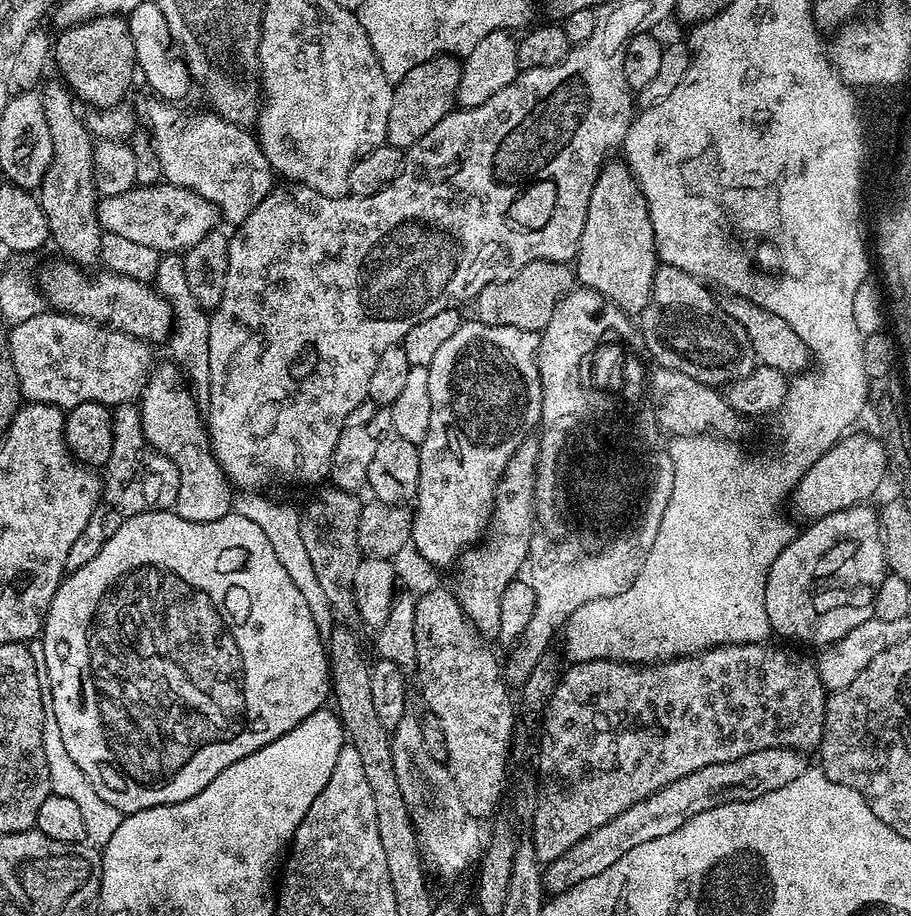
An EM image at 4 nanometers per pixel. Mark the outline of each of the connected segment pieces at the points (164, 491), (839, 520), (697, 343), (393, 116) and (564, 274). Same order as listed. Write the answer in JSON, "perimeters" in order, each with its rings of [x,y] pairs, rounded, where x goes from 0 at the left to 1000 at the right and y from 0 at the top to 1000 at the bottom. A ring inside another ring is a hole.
{"perimeters":[[[[148,440],[126,442],[125,448],[132,451],[132,463],[123,460],[123,495],[112,515],[112,520],[123,520],[125,533],[134,535],[130,546],[136,555],[130,555],[130,559],[141,559],[141,568],[157,559],[188,556],[192,551],[193,540],[198,538],[198,513],[186,498],[171,489],[162,491],[162,500],[151,498],[156,493],[151,489],[156,485],[158,466],[153,444],[145,450],[148,443]]],[[[952,549],[939,550],[936,555],[930,555],[923,559],[912,559],[909,563],[901,563],[883,582],[875,584],[869,593],[861,598],[858,605],[850,612],[843,624],[843,640],[841,642],[841,659],[843,662],[843,676],[847,678],[847,684],[861,694],[870,694],[874,699],[884,699],[887,703],[900,703],[899,705],[912,705],[925,694],[932,694],[940,683],[946,683],[948,679],[959,672],[958,660],[962,650],[973,630],[973,612],[970,609],[970,587],[968,584],[968,568]]],[[[726,287],[718,299],[716,326],[705,342],[707,379],[723,401],[757,408],[757,413],[772,419],[799,421],[824,412],[832,393],[821,361],[793,338],[790,328],[782,324],[777,316],[778,311],[760,298]],[[799,393],[804,393],[804,402],[790,402]]],[[[480,59],[454,72],[454,76],[431,95],[428,129],[424,133],[425,156],[447,164],[468,151],[472,142],[502,117],[503,90],[507,90],[507,70],[499,60]]],[[[587,284],[573,290],[573,295],[569,295],[560,305],[533,310],[528,319],[523,320],[520,330],[525,348],[531,354],[564,356],[569,360],[596,364],[608,347],[608,338],[613,338],[613,334],[629,318],[632,309],[633,303],[627,287],[618,284]]]]}

